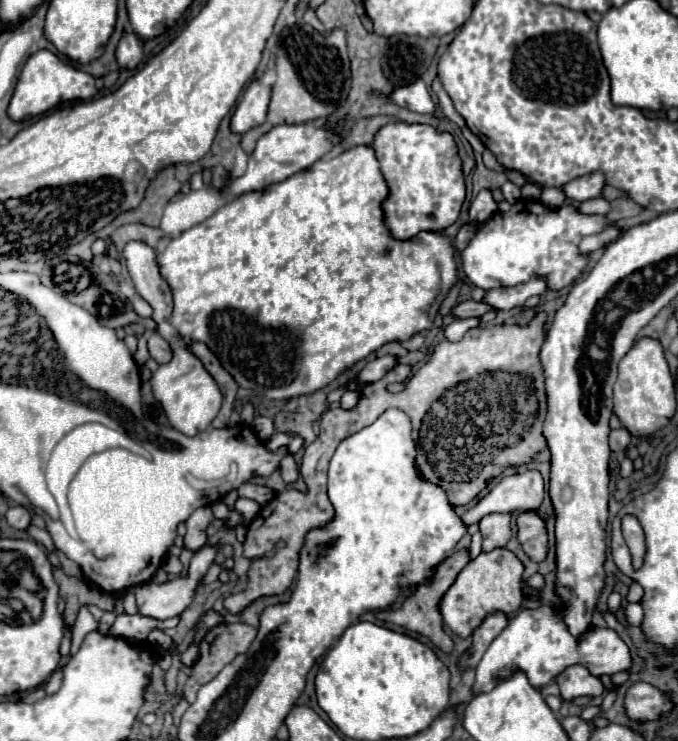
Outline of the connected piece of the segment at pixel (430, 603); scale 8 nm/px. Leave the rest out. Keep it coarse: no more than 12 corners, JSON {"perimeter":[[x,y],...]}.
{"perimeter":[[458,550],[396,610],[376,618],[426,636],[442,652],[452,640],[438,610],[444,592],[468,564]]}

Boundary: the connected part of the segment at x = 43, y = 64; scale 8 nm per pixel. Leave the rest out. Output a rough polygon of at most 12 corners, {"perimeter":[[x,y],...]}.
{"perimeter":[[38,50],[18,76],[16,122],[90,100],[94,78]]}

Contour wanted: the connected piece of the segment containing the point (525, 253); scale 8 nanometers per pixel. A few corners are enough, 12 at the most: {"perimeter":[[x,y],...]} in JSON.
{"perimeter":[[518,200],[476,226],[462,270],[484,290],[570,286],[606,216]]}

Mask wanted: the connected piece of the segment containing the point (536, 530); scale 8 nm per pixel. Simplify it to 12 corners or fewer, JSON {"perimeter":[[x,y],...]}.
{"perimeter":[[536,510],[518,514],[518,542],[526,556],[548,554],[546,522]]}

